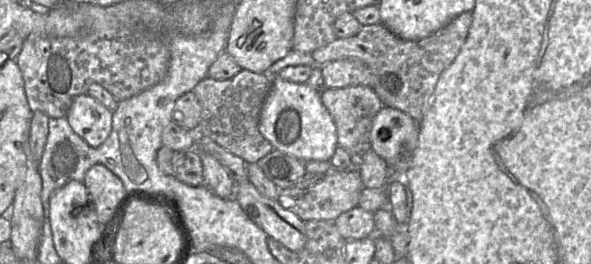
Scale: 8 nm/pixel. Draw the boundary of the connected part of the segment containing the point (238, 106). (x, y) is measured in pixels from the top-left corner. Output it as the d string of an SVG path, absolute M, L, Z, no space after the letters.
M241 69L229 79L215 80L206 77L194 88L201 106L201 121L196 130L200 138L209 138L246 163L254 163L270 153L272 144L259 131L259 117L269 93L272 77Z

